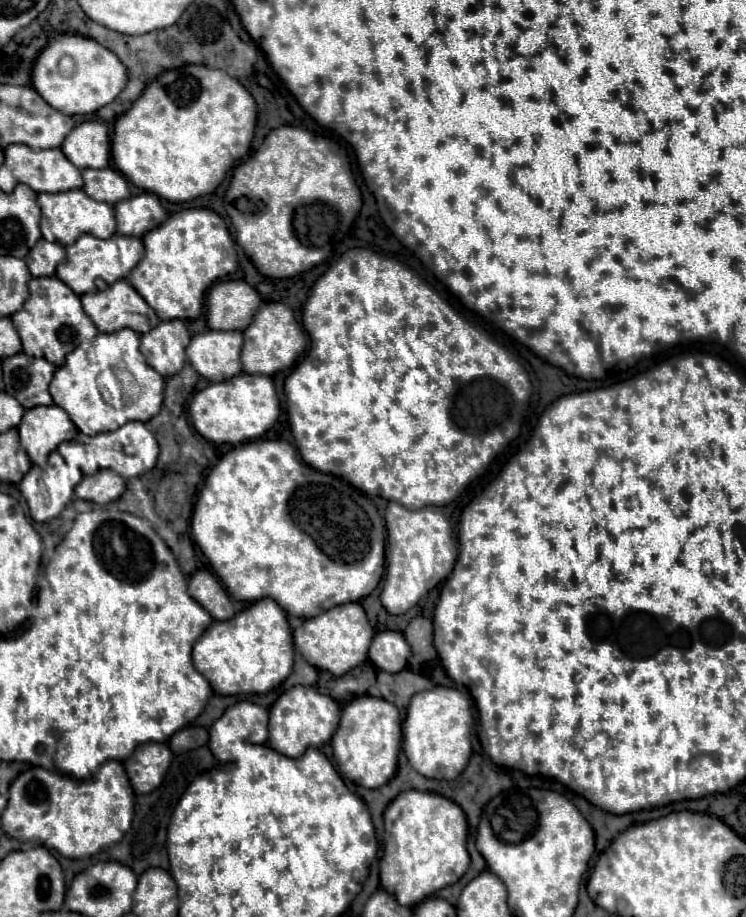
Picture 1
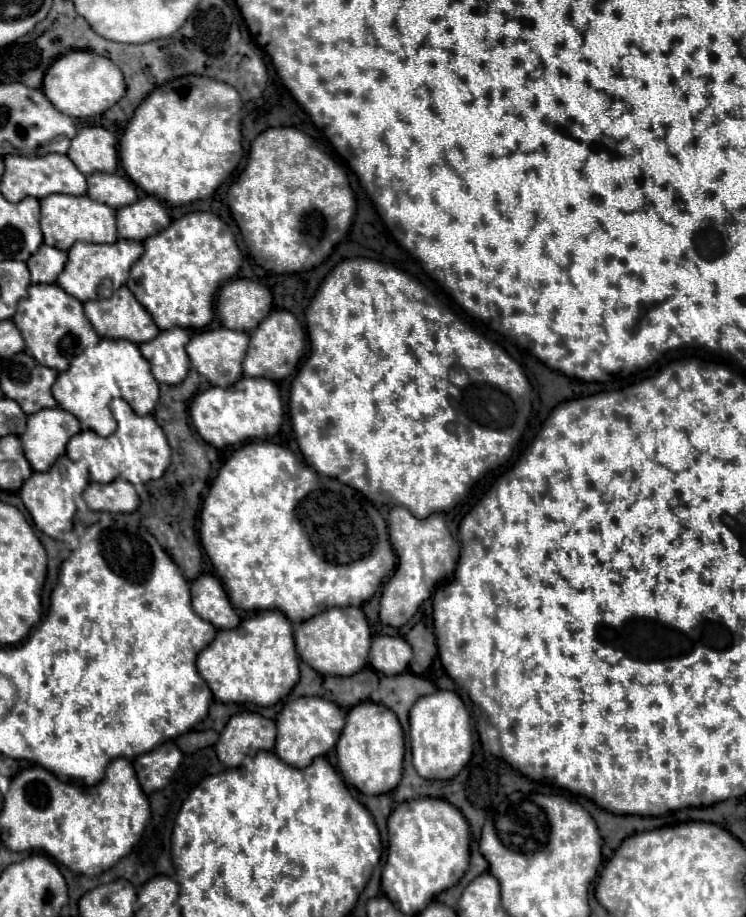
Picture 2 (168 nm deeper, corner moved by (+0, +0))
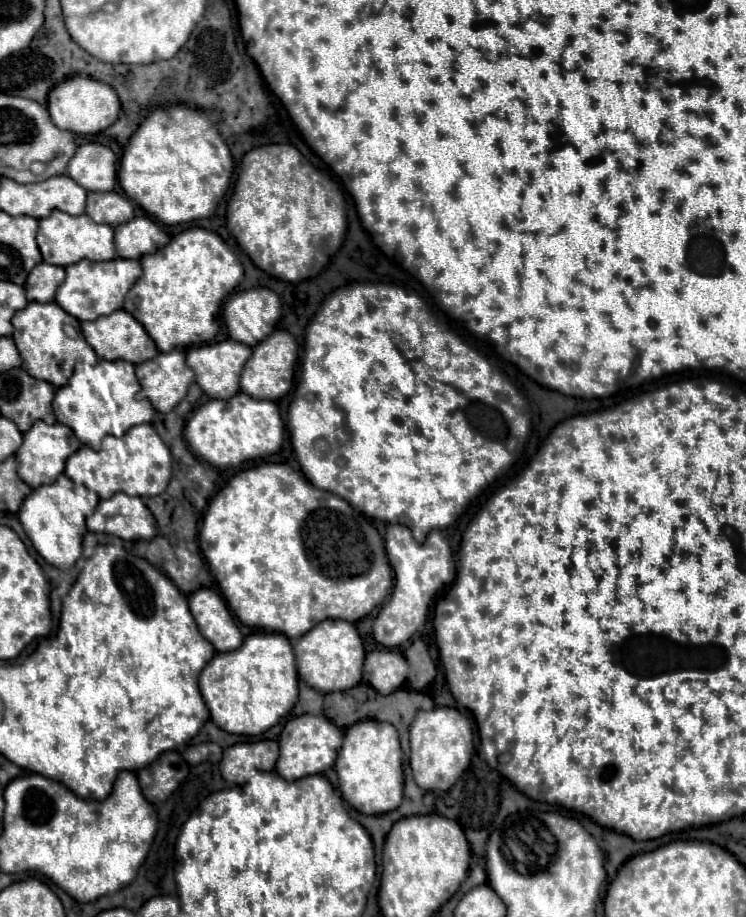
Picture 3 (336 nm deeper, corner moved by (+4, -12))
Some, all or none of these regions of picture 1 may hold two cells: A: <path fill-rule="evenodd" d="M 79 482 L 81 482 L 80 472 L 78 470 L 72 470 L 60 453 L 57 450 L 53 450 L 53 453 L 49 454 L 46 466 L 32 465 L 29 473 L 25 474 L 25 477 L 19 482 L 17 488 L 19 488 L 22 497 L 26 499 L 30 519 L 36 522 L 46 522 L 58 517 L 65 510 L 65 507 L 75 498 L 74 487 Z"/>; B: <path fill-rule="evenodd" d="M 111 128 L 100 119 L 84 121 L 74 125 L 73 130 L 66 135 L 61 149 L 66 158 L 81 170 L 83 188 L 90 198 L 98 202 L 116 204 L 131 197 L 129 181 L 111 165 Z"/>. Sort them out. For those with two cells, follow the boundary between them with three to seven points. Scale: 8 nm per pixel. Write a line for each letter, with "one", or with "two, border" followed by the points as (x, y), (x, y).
A: one
B: two, border (111, 165), (98, 168), (85, 167), (81, 170)

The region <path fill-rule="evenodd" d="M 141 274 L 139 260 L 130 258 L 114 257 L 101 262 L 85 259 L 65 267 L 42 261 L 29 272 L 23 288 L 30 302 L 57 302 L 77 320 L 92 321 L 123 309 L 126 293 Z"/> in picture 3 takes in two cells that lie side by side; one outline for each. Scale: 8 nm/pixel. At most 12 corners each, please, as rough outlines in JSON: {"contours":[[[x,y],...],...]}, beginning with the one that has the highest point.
{"contours":[[[114,257],[65,266],[55,299],[80,321],[123,309],[142,274]],[[36,264],[23,288],[30,302],[52,302],[65,267]]]}

